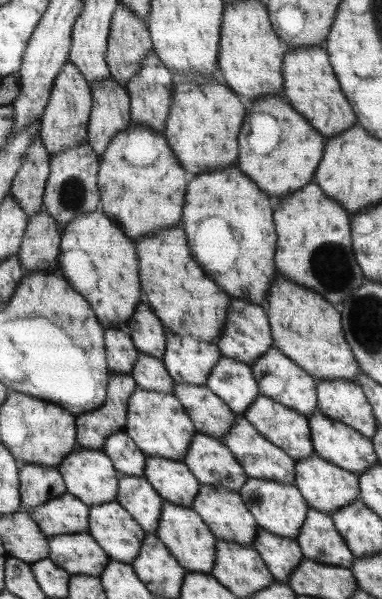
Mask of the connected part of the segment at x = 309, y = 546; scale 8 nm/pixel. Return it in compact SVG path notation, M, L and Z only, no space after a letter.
M309 508L296 541L306 559L327 566L352 567L355 557L338 535L332 518L320 511Z

